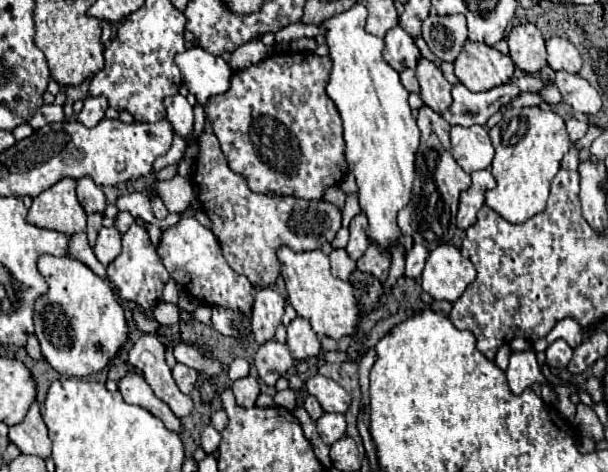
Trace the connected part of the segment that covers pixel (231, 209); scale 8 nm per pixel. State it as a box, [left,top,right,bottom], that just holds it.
[189,133,341,287]

